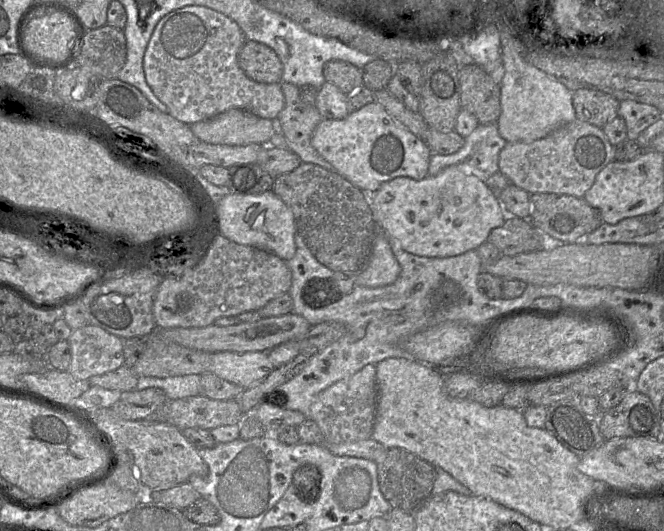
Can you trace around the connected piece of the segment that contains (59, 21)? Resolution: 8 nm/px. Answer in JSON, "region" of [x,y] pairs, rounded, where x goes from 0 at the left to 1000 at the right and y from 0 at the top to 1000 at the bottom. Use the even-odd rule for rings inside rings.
{"region":[[[78,23],[53,32],[42,43],[36,83],[54,109],[93,117],[113,68],[114,55],[107,36],[96,24]]]}

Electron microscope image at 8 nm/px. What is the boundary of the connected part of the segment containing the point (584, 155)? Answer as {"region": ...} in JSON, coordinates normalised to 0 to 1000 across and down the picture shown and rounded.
{"region":[[[866,224],[821,260],[797,269],[764,267],[752,292],[752,322],[797,365],[833,363],[878,373],[899,328],[925,303],[925,281],[908,245]]]}

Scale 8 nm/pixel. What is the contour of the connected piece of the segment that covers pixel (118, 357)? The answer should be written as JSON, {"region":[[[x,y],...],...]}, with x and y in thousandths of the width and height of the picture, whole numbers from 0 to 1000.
{"region":[[[148,614],[117,618],[101,642],[107,663],[101,701],[114,714],[133,716],[187,687],[187,640]]]}

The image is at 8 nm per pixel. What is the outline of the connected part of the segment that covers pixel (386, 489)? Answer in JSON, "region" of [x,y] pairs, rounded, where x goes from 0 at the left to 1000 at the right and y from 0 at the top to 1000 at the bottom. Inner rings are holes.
{"region":[[[586,844],[578,866],[566,870],[572,923],[590,959],[622,964],[645,940],[657,902],[657,881],[625,855],[601,844]]]}

